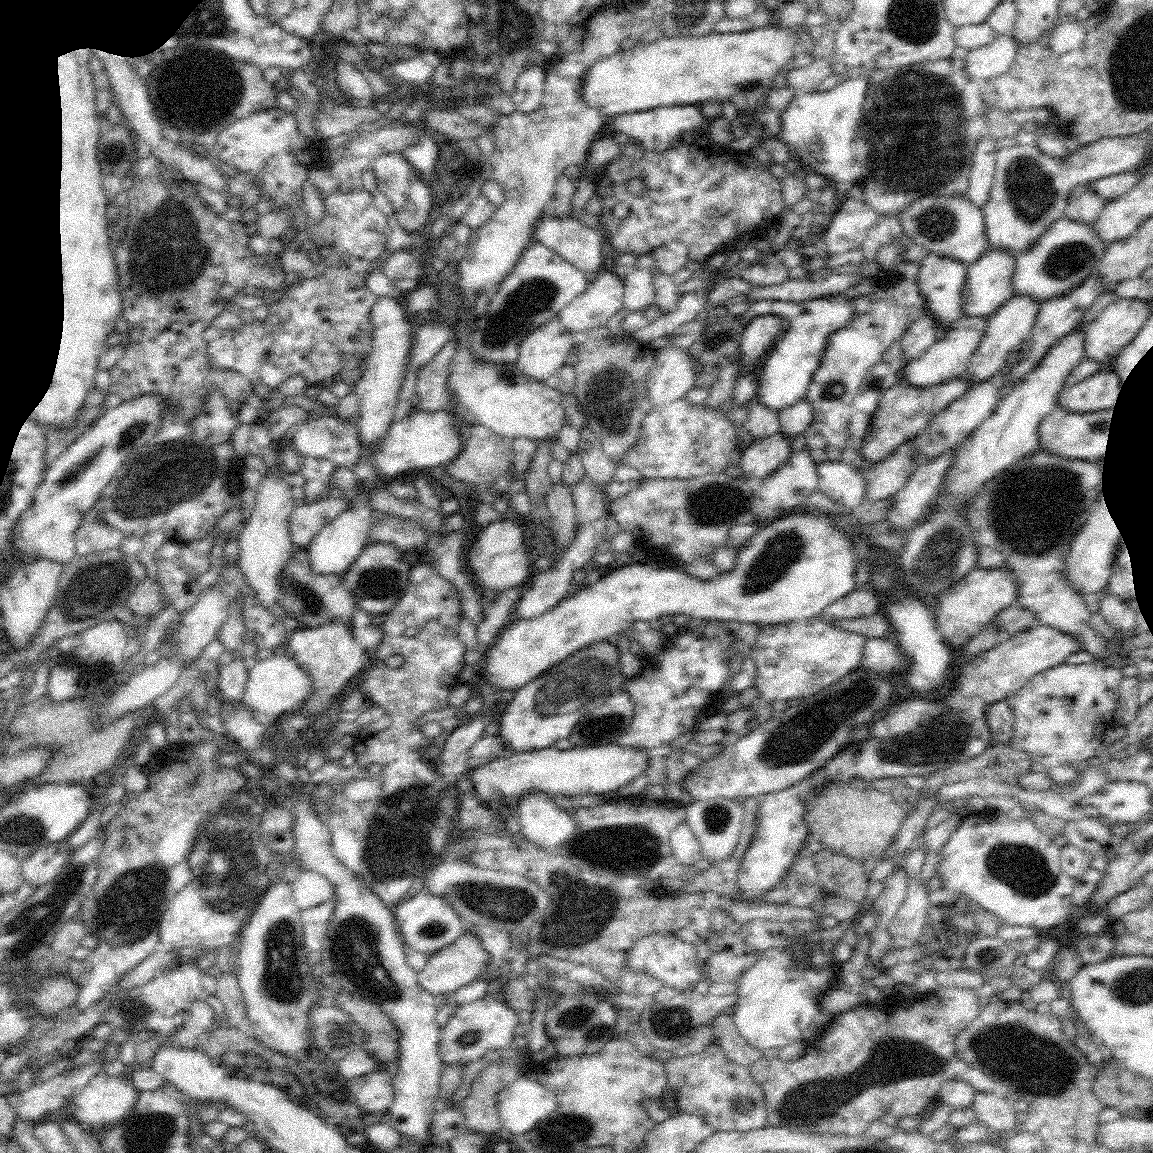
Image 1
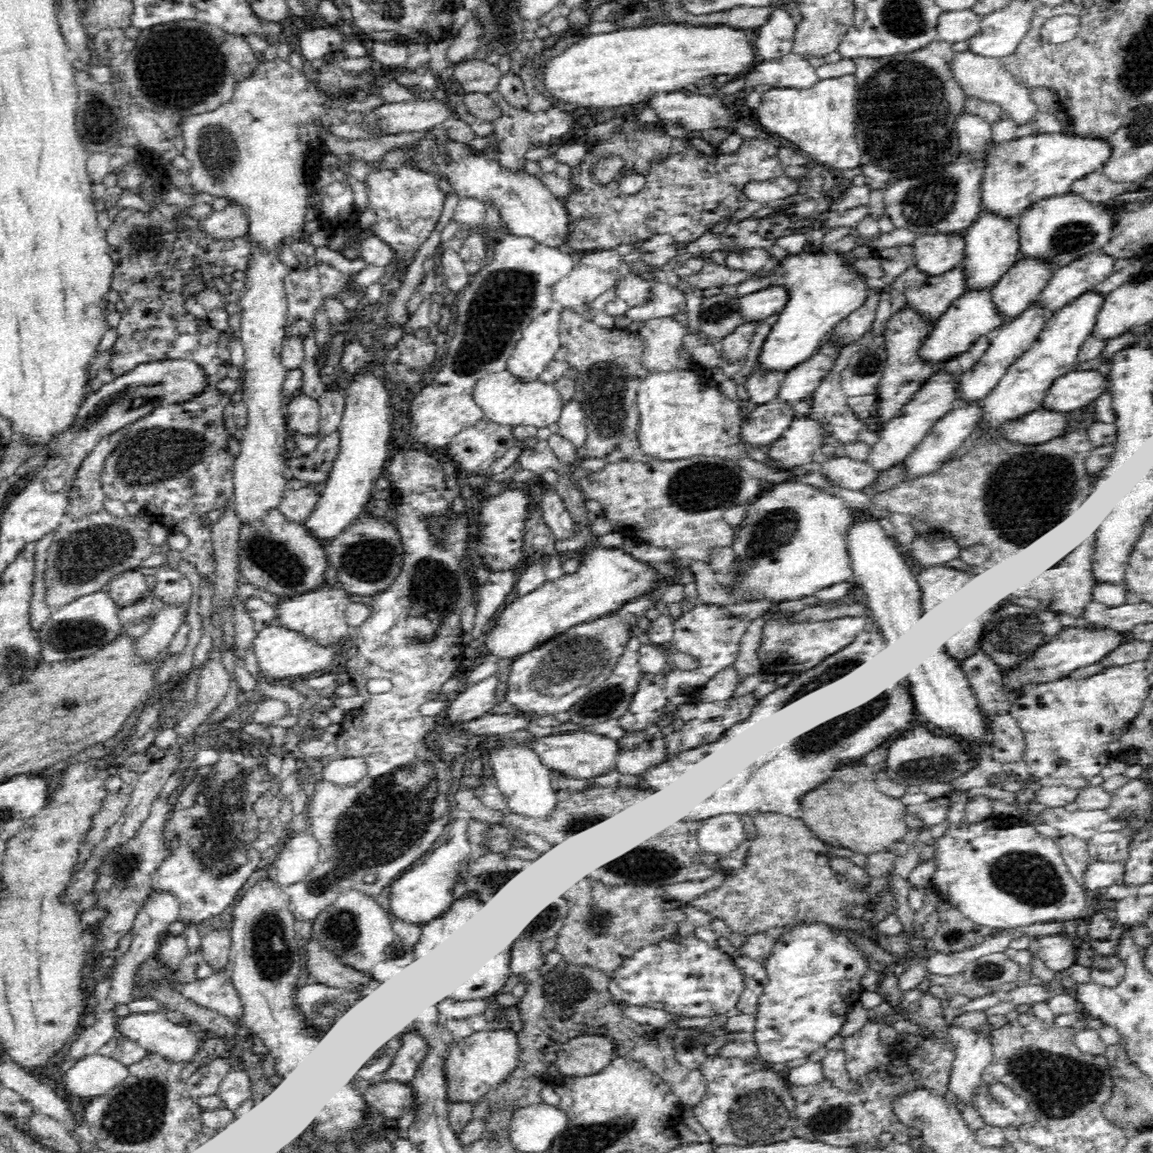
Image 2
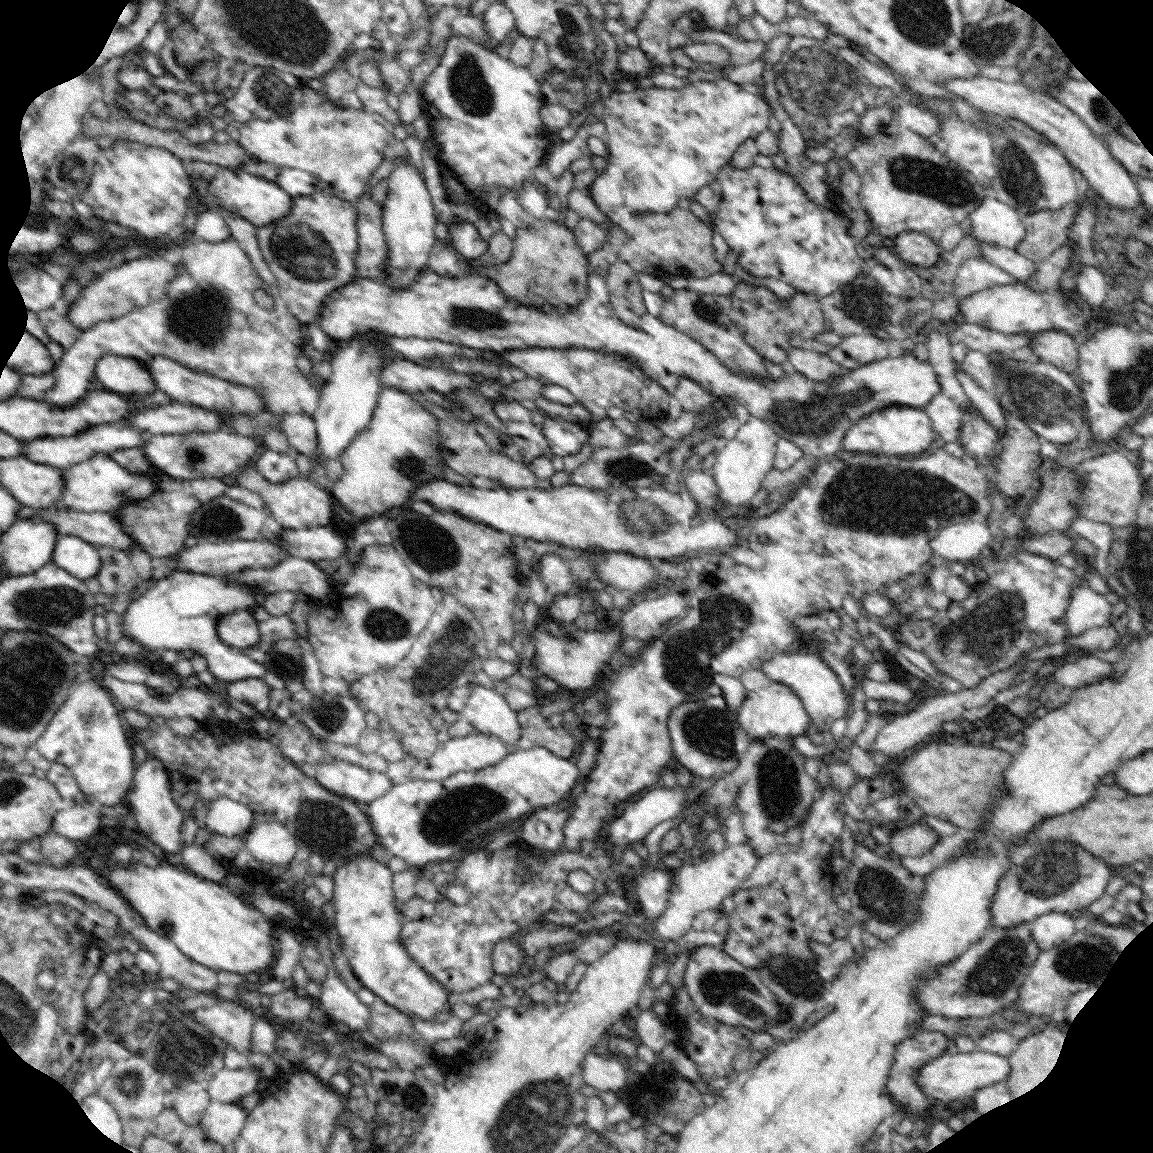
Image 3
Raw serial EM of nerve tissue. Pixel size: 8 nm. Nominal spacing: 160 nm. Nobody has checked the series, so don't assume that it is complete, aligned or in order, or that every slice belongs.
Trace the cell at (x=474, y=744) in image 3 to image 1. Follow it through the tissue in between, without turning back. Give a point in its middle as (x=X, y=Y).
(x=543, y=351)

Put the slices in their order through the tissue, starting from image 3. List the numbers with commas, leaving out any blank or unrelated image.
3, 2, 1

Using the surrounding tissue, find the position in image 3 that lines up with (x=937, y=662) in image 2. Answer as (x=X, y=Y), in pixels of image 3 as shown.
(x=383, y=289)

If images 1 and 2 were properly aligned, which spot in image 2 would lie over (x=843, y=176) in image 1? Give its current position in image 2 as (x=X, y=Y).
(x=838, y=170)

